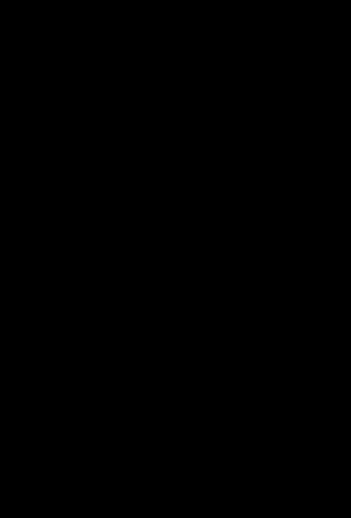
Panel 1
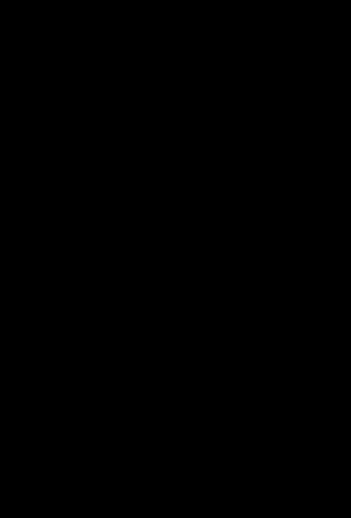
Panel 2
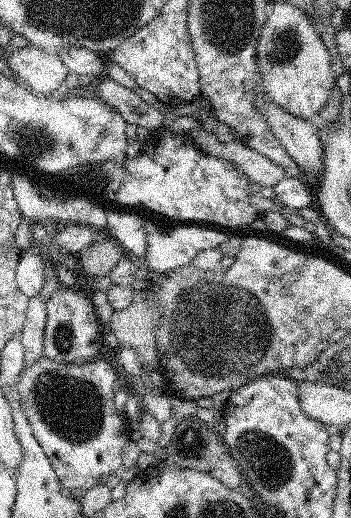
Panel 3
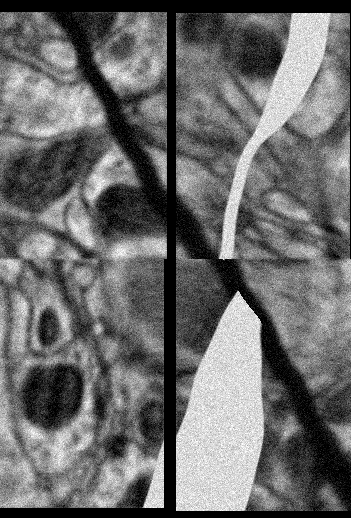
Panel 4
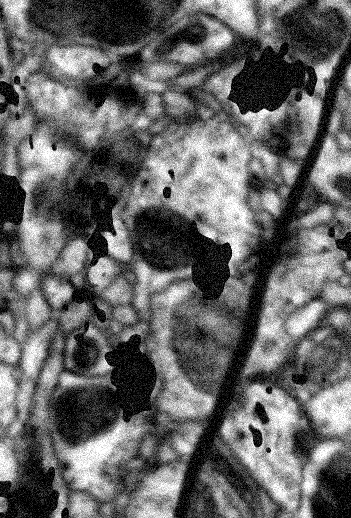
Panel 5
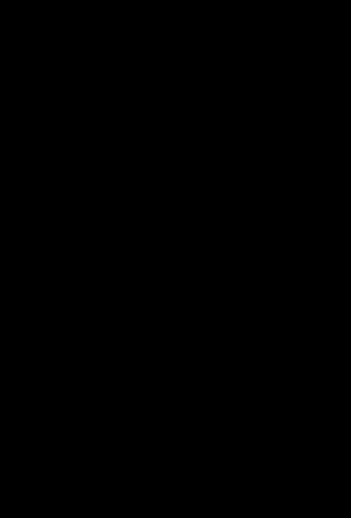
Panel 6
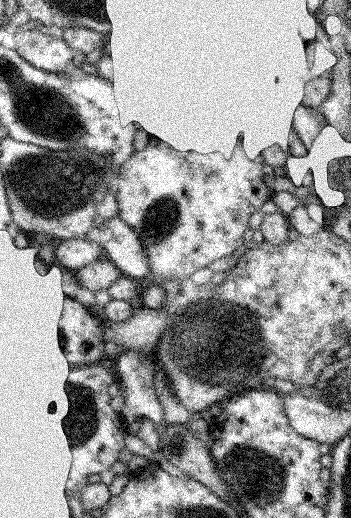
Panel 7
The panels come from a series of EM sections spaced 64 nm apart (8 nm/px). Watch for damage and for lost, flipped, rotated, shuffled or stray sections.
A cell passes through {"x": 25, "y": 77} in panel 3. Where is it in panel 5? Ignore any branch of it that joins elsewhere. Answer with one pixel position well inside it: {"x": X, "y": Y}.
{"x": 83, "y": 63}

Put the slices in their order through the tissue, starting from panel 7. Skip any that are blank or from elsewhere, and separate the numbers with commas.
7, 3, 4, 5

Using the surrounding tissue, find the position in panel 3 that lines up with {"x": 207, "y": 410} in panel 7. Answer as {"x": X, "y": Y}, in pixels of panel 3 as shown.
{"x": 214, "y": 399}

